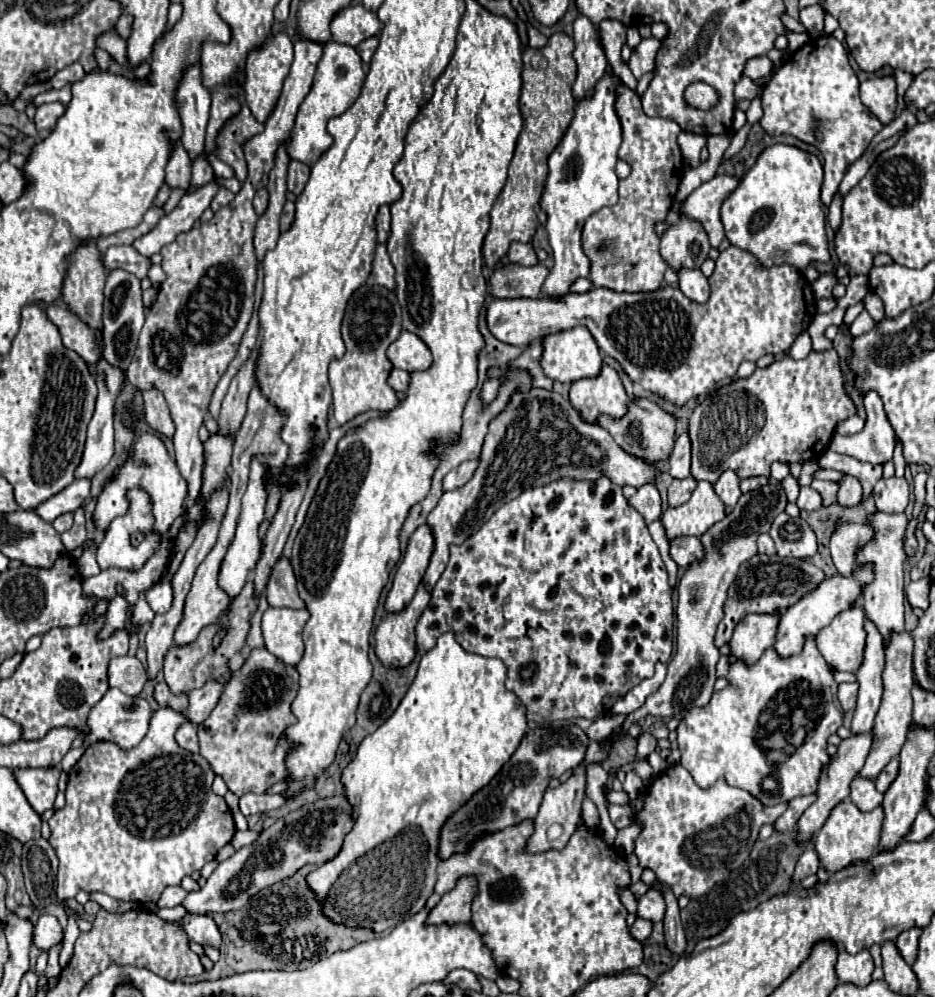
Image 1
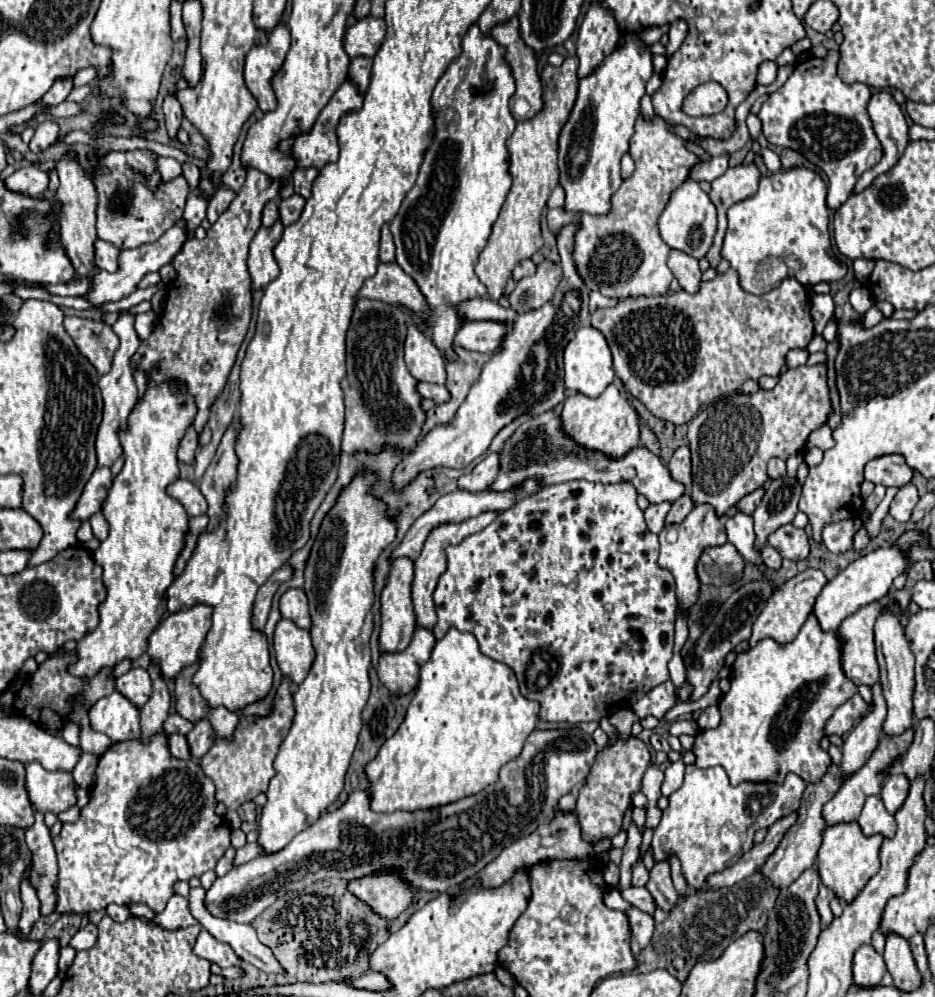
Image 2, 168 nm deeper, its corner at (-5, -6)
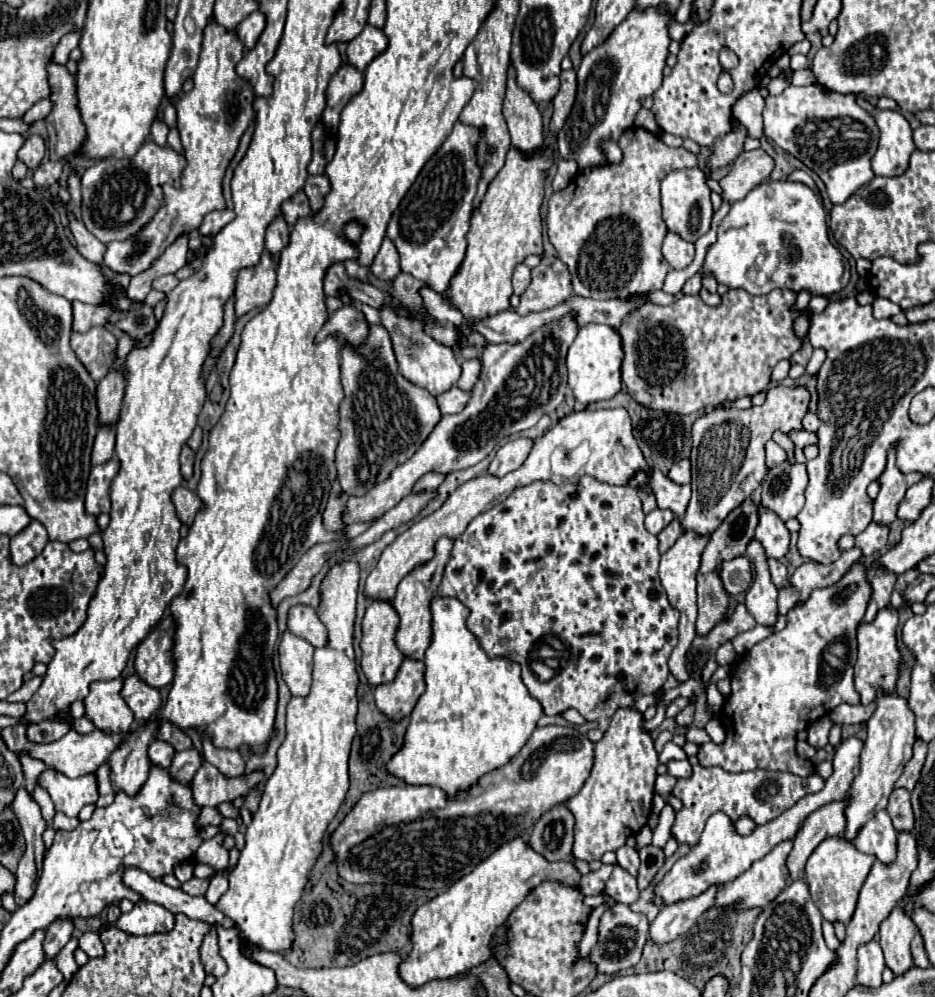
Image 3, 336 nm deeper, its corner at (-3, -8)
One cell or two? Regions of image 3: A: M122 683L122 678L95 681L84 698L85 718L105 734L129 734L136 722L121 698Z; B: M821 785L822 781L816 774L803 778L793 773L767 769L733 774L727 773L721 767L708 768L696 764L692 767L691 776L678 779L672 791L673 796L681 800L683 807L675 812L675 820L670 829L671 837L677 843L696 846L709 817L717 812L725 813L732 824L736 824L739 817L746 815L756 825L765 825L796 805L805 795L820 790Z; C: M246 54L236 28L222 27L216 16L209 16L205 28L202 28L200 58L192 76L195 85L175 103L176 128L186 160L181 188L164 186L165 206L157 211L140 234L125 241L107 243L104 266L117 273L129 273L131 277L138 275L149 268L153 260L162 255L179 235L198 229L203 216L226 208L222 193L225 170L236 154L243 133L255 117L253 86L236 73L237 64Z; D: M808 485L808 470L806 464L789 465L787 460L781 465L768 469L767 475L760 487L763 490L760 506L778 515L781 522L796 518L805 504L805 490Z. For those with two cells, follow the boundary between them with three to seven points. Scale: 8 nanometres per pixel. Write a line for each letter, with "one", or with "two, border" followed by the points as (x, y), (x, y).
A: one
B: one
C: one
D: one

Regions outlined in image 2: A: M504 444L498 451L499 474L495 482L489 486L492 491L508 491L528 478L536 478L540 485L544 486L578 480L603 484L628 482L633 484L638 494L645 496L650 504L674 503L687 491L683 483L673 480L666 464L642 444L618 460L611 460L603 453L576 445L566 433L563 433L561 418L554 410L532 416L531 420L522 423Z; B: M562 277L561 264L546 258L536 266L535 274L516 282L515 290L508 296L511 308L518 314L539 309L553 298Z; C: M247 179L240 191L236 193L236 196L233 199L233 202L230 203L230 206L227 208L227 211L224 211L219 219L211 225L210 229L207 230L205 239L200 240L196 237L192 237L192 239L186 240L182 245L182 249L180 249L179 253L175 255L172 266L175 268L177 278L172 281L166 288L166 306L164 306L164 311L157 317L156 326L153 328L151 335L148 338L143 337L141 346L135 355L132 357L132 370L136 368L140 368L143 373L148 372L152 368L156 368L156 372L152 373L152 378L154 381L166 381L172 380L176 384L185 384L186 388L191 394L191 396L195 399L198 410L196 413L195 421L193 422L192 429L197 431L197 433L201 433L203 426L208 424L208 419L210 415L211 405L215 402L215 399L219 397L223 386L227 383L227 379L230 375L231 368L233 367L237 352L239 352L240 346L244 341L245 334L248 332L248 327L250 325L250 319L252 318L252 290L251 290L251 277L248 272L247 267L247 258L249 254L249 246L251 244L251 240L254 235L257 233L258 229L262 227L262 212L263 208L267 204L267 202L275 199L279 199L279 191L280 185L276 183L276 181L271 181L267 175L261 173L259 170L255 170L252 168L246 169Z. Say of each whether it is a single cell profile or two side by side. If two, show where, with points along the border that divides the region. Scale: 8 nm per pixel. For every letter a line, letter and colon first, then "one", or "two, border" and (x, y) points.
A: one
B: one
C: one

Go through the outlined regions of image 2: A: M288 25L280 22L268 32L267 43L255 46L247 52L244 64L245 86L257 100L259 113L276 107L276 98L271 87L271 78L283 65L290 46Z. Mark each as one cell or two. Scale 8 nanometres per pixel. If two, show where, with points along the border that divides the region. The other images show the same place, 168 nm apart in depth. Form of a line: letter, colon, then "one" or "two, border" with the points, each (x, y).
A: one

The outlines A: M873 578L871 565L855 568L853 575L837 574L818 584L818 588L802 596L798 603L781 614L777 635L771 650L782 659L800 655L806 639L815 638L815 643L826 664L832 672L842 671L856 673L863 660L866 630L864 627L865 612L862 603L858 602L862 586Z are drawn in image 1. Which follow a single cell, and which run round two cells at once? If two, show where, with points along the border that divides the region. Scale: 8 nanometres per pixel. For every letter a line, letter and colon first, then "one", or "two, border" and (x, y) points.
A: two, border (858, 602), (842, 610), (816, 634), (816, 637)

